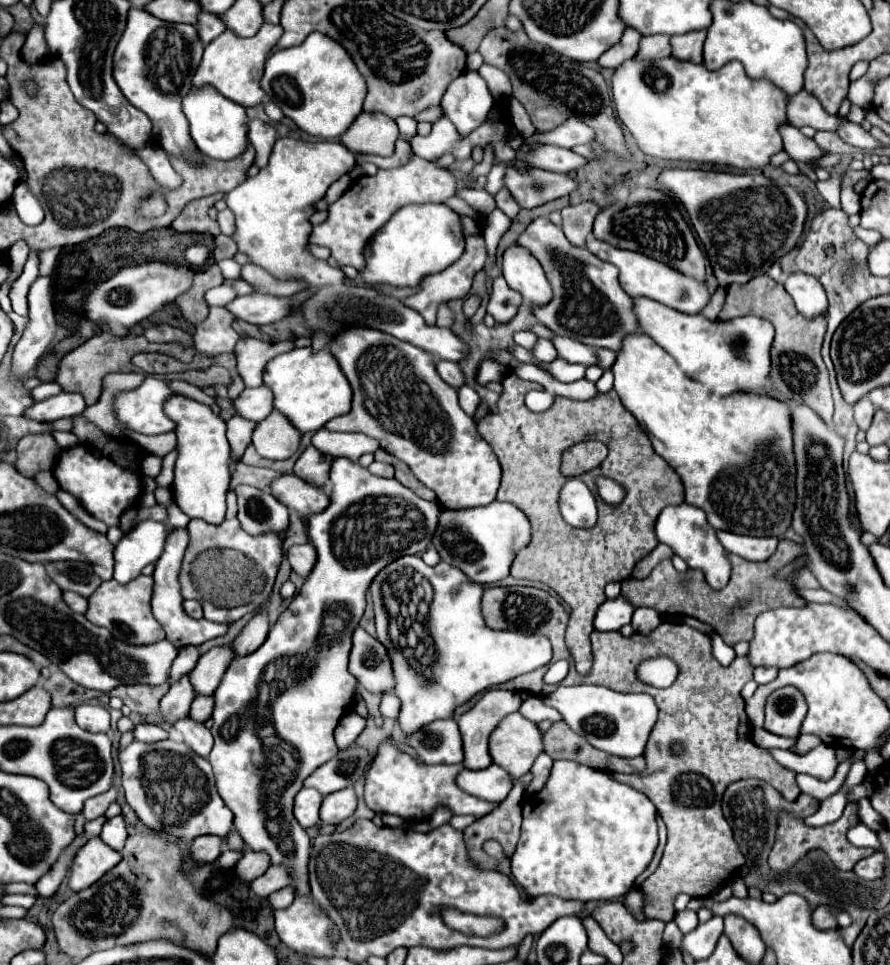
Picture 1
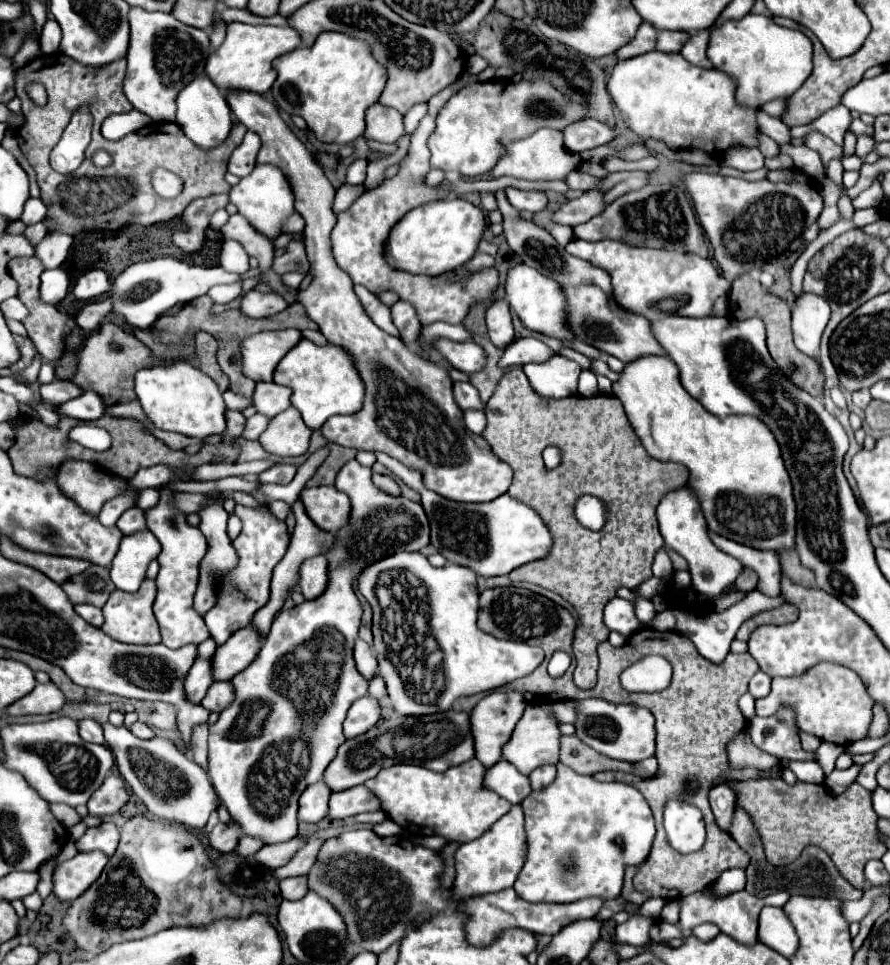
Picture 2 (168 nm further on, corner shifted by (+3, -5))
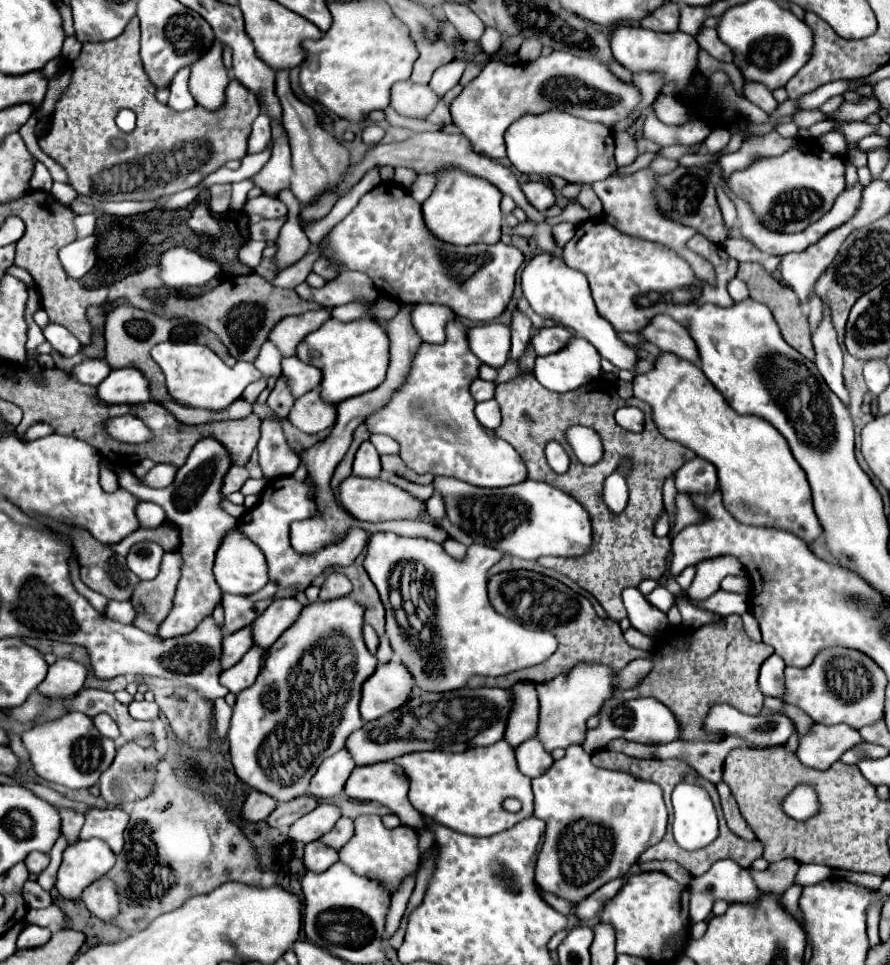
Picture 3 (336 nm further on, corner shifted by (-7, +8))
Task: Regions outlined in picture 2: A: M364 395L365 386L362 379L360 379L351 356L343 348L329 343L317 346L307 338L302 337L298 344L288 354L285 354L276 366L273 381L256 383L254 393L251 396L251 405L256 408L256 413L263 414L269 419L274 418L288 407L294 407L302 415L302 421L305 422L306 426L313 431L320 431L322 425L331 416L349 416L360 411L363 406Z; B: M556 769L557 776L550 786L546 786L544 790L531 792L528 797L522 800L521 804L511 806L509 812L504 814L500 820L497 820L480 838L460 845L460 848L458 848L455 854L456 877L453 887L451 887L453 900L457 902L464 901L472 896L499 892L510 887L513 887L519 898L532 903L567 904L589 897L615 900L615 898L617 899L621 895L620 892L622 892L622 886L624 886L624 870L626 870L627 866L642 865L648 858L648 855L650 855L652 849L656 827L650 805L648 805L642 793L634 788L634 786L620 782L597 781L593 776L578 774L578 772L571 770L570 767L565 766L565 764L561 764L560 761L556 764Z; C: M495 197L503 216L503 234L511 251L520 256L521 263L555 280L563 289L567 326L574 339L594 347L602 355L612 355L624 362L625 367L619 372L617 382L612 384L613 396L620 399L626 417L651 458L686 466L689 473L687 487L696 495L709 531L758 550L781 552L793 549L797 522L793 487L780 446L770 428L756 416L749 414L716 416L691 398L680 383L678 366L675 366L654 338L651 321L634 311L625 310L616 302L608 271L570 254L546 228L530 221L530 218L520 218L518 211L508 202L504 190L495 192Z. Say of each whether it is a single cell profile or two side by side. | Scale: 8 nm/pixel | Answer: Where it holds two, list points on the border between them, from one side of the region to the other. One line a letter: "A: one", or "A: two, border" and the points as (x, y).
A: two, border (272, 381), (280, 385), (286, 385), (290, 389), (289, 404), (291, 406)
B: two, border (521, 804), (524, 820), (525, 853), (523, 863), (513, 881), (513, 886)
C: two, border (665, 355), (640, 355), (625, 365)

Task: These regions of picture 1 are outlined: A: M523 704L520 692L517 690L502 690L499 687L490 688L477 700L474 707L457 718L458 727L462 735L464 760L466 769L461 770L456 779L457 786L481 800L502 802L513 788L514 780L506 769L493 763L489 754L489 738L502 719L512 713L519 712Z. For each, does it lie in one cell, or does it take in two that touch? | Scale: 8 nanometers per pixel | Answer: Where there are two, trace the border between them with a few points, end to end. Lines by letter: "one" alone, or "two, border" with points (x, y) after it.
A: two, border (493, 763), (481, 769), (466, 768)

